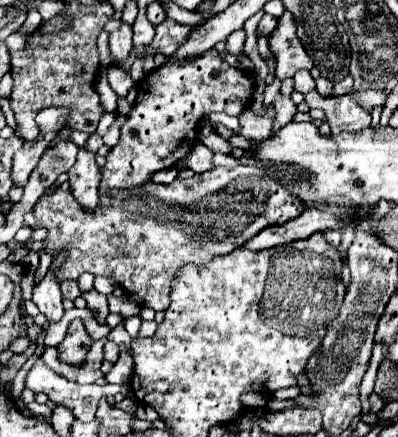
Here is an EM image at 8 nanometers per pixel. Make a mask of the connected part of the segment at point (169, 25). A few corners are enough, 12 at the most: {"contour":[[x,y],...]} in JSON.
{"contour":[[175,20],[155,26],[151,46],[157,52],[171,56],[189,30]]}

